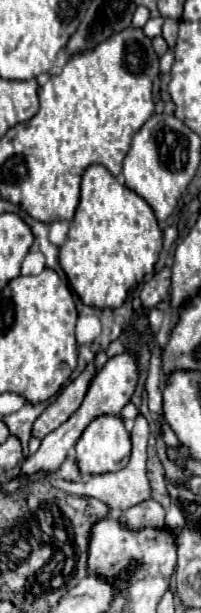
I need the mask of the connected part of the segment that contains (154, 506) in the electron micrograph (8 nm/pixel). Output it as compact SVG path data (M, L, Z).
M142 501L140 505L134 505L126 511L122 511L120 521L126 523L130 529L142 529L142 527L164 527L164 509L156 501Z

